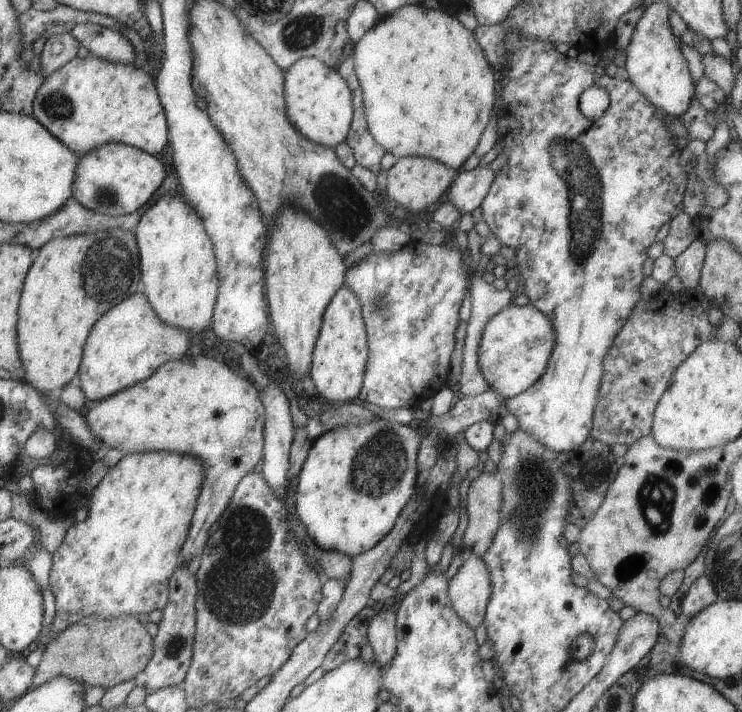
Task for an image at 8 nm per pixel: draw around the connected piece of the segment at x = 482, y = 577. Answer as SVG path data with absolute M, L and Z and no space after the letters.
M472 554L449 580L449 597L453 609L474 630L483 623L491 590L485 562Z

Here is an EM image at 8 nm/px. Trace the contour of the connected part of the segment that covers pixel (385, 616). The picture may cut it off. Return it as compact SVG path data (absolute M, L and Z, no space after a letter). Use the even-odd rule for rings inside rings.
M378 608L368 625L367 636L374 649L375 660L387 668L397 653L397 613Z

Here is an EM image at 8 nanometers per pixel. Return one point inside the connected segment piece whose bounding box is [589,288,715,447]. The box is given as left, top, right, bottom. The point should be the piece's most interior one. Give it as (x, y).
(660, 334)

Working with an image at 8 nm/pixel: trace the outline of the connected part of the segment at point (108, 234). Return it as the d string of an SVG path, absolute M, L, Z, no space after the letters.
M126 229L55 238L35 252L19 302L17 335L25 380L42 394L59 393L78 374L83 350L96 321L113 306L132 296L141 284L136 235Z

